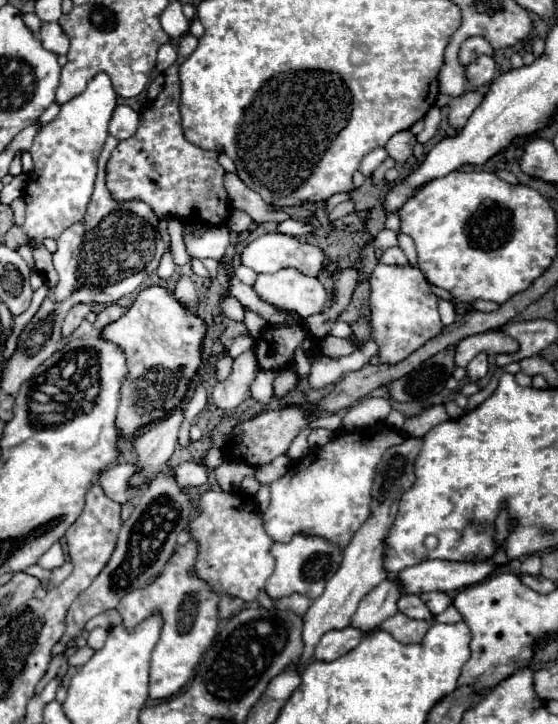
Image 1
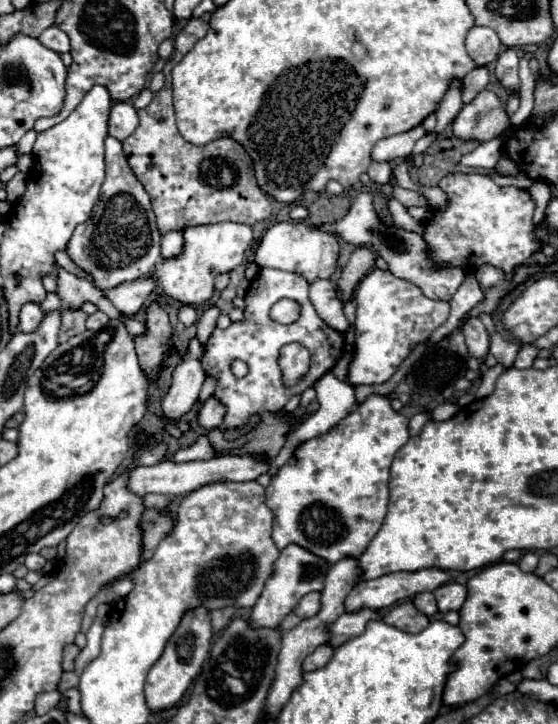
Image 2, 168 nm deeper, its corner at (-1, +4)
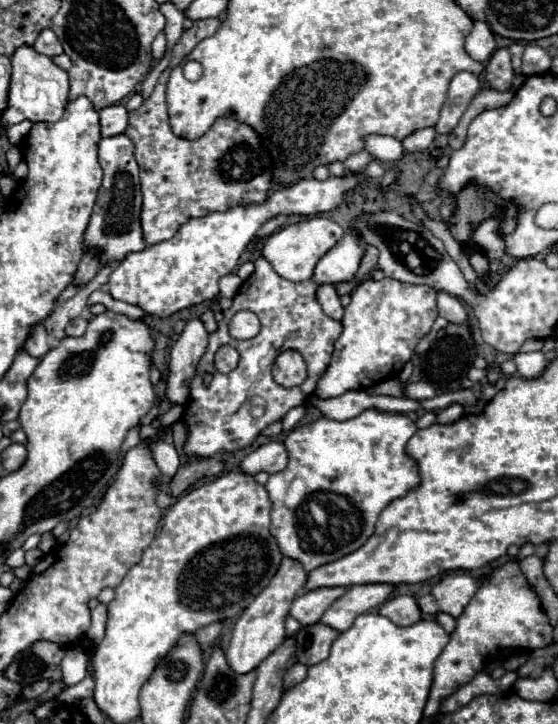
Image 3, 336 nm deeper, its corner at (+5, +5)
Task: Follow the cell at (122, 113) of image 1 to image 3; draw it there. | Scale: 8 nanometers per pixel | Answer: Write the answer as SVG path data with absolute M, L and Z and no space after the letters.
M114 104L100 110L100 126L102 136L118 136L128 126L128 112L122 104Z

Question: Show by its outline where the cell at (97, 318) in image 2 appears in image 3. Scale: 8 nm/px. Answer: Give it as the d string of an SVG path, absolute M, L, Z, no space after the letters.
M74 318L66 328L66 336L82 336L86 332L86 326L88 326L88 320L86 318Z

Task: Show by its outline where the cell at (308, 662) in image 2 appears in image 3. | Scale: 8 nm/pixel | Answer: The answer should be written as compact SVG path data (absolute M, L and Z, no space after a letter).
M294 664L292 668L288 668L284 674L284 692L290 690L292 686L296 686L298 682L302 682L306 678L306 670L308 668L304 664Z

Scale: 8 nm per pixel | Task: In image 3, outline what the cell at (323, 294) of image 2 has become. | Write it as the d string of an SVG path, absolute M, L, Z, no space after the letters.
M330 284L320 286L316 298L318 298L322 310L324 310L330 318L334 318L334 320L342 320L342 316L344 316L344 308L342 308L342 304L340 304L340 296L336 294L336 288L334 288L334 286L330 286Z

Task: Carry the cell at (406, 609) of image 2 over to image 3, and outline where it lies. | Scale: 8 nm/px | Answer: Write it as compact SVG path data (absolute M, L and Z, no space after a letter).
M394 596L380 606L380 614L396 622L398 626L412 626L422 618L418 602L412 596Z

